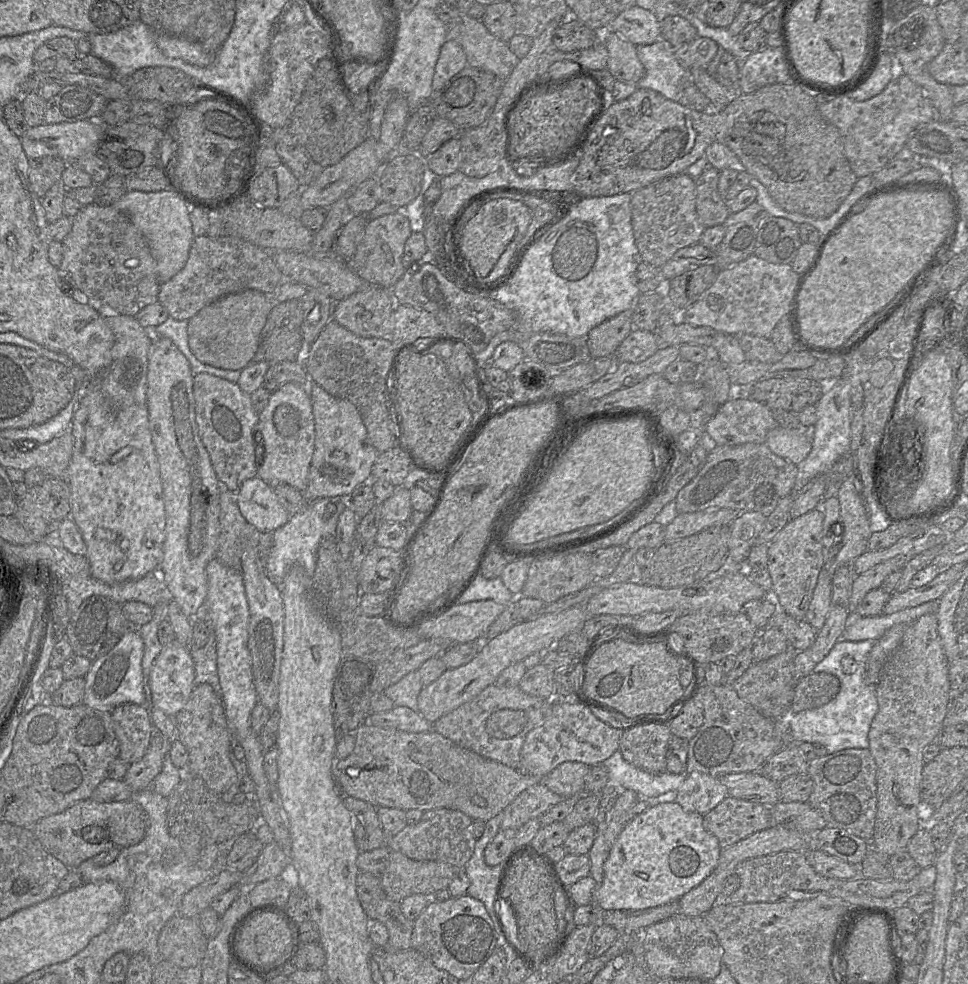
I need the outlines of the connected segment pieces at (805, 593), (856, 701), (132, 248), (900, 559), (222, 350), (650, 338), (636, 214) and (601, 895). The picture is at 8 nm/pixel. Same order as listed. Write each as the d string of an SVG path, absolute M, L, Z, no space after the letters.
M817 509L790 519L768 545L767 569L772 580L772 598L780 610L797 620L805 620L823 567L821 543L823 520L823 512Z
M840 639L814 667L814 673L825 672L836 676L839 680L839 692L823 706L789 713L787 729L794 743L820 743L827 754L844 749L869 749L868 732L878 711L876 685L866 682L866 661L874 643L875 640L852 642Z
M96 202L84 205L73 216L70 232L62 240L62 261L58 268L67 272L74 281L84 301L103 317L107 315L136 316L147 305L158 301L160 284L157 278L157 267L150 248L131 219L112 205L101 205Z
M897 555L858 575L852 584L849 613L856 612L856 608L868 592L879 588L884 579L891 573L903 570L912 558L913 556Z
M251 289L215 300L188 320L191 352L203 364L225 370L243 370L253 361L262 330L275 303L270 295Z
M633 329L615 352L617 362L640 363L652 356L660 347L655 332Z
M682 173L630 194L634 239L644 262L661 268L679 249L699 243L705 227L696 211L695 179Z
M676 802L653 803L619 834L604 864L603 881L594 892L593 903L605 911L639 911L677 902L709 876L717 865L720 850L717 838L704 829L702 815L686 812Z

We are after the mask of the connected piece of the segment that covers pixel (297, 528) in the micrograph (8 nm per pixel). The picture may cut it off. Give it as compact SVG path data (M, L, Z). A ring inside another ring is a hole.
M348 497L317 498L307 501L307 505L300 512L289 515L285 525L273 532L273 543L265 558L265 570L268 579L279 588L293 565L302 566L313 579L317 563L317 549L321 540L325 537L333 537L340 514L348 507ZM333 502L336 511L330 517L325 516L326 505Z

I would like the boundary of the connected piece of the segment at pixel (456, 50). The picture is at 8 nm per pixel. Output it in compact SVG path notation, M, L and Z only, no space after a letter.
M449 38L442 45L432 79L432 91L439 91L467 66L467 57L458 42Z

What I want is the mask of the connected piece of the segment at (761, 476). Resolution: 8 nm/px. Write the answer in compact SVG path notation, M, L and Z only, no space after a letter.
M711 440L711 450L704 464L696 476L677 494L676 510L681 514L704 511L708 508L728 508L739 513L760 512L767 517L782 498L793 493L797 474L797 465L772 453L765 443L727 446L717 445Z

